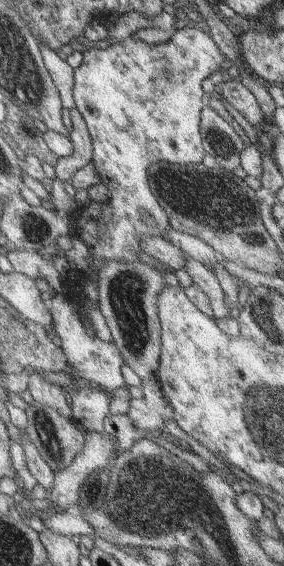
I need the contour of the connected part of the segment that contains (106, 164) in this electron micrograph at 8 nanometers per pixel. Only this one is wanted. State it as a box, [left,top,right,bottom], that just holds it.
[72,26,232,272]

